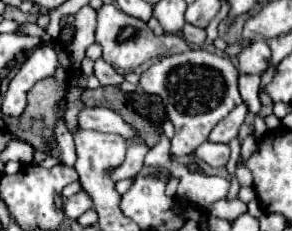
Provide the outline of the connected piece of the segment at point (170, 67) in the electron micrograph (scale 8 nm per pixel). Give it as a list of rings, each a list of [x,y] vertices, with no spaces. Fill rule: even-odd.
[[[189,50],[185,54],[161,58],[141,74],[139,86],[147,94],[157,94],[163,100],[167,116],[175,126],[169,150],[173,158],[193,154],[195,148],[207,140],[213,126],[243,102],[237,90],[237,78],[239,72],[227,56],[207,50]]]

